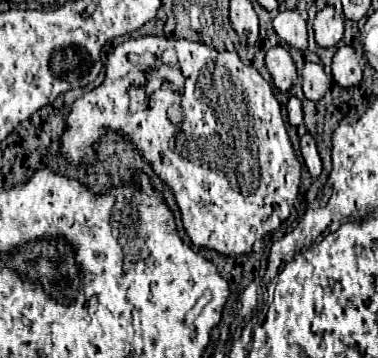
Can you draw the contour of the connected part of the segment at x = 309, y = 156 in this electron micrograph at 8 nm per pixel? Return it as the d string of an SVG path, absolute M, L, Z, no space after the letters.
M304 134L300 138L300 156L302 156L302 160L304 160L310 176L312 178L318 178L320 172L322 172L322 160L318 156L316 142L314 142L314 138L310 134Z

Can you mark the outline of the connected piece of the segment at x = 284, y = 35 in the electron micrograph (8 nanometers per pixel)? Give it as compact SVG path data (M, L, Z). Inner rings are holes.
M284 10L276 14L274 18L274 30L280 40L284 40L288 46L306 50L308 46L308 36L306 36L306 20L294 12L294 10Z

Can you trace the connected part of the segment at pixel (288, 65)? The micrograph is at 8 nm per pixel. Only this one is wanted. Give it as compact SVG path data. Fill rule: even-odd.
M276 46L266 52L266 68L274 80L274 86L282 92L290 90L290 86L296 82L296 66L292 62L292 56L286 48Z

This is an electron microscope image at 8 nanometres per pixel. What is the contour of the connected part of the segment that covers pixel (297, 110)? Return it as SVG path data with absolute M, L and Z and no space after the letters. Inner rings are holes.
M292 96L292 98L288 100L286 110L288 110L288 122L290 122L292 126L300 126L300 124L302 124L302 104L300 104L300 100L298 100L296 96Z

